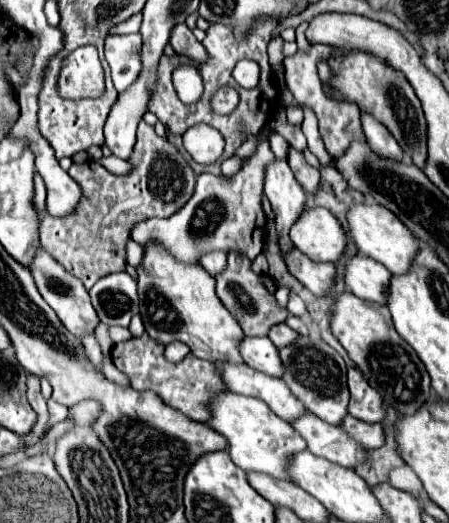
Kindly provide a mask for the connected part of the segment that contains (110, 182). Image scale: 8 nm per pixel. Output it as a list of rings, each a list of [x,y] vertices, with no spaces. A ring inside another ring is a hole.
[[[144,120],[138,124],[136,144],[129,162],[133,169],[125,176],[91,169],[89,162],[73,164],[69,174],[81,184],[83,192],[75,212],[67,218],[53,218],[47,214],[41,222],[41,246],[65,266],[69,274],[77,276],[87,290],[107,274],[125,272],[125,246],[137,222],[175,214],[187,204],[195,188],[197,174],[191,172],[191,166],[179,150],[173,148],[167,138],[159,138],[153,126]]]

